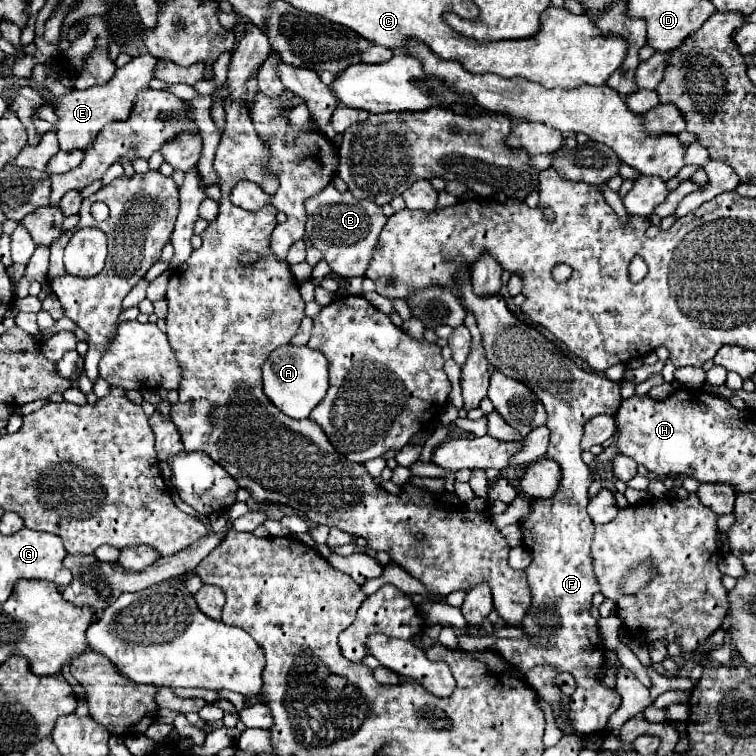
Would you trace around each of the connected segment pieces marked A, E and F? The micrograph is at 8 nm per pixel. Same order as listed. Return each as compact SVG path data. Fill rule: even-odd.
M279 346L263 364L263 386L267 398L291 418L307 418L329 388L329 362L309 346Z
M143 54L133 58L129 64L125 64L123 68L117 68L113 80L109 80L103 86L93 86L89 90L73 90L67 96L59 96L55 98L55 108L59 114L59 126L57 126L57 138L59 138L59 146L61 150L75 150L75 148L87 148L91 146L91 142L95 140L95 134L99 134L99 130L105 124L111 122L119 122L123 118L131 116L131 106L135 106L135 94L143 92L149 88L149 82L155 78L155 66L157 66L157 58L153 58L151 54Z
M461 266L455 274L455 288L459 292L459 302L463 304L463 308L467 312L473 312L477 326L481 330L483 336L483 348L487 354L487 360L491 366L495 366L497 372L507 374L509 378L515 378L519 382L523 382L527 388L535 390L535 394L541 398L545 410L547 410L547 428L551 430L551 440L549 440L549 450L547 450L547 458L555 460L561 466L561 482L559 488L555 492L555 496L551 498L537 498L531 504L529 516L527 520L521 524L521 532L523 532L523 542L529 548L529 552L533 554L533 562L529 564L529 568L525 570L527 574L527 582L531 588L531 610L527 612L525 620L523 620L523 630L527 632L527 638L523 640L503 640L499 638L495 642L495 650L513 666L517 666L519 670L527 672L529 668L537 666L537 664L551 664L555 668L559 668L559 672L569 672L575 676L577 688L575 694L569 700L569 718L573 728L579 734L601 734L605 730L607 718L611 712L617 710L617 706L621 704L621 696L617 694L617 690L609 690L605 688L599 680L595 680L593 676L597 676L603 668L603 648L599 648L601 640L599 640L599 628L597 628L597 620L591 616L591 598L593 594L599 592L599 582L593 574L593 566L591 566L591 542L593 542L593 522L587 514L587 488L593 482L591 480L591 468L581 460L581 448L579 448L579 440L583 434L583 424L599 414L615 414L621 406L621 386L619 382L613 382L597 372L591 370L583 370L581 366L577 366L567 354L563 354L563 350L547 340L535 326L529 326L525 322L521 322L507 306L505 298L501 294L491 294L487 298L479 298L473 290L473 282L471 282L471 268L469 266Z

